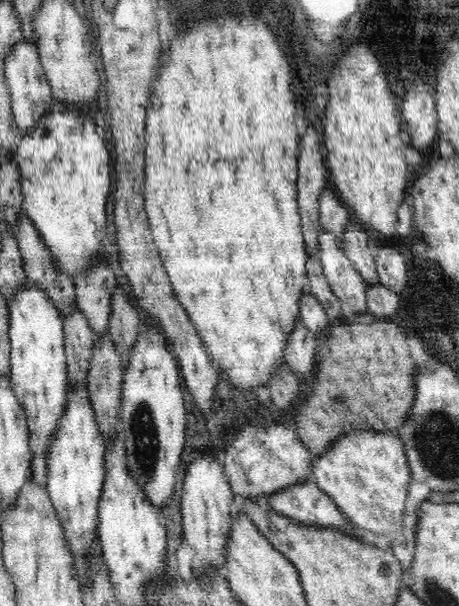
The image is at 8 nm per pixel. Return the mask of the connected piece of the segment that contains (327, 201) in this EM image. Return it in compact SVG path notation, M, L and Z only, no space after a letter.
M330 183L321 191L318 207L319 218L325 231L338 238L343 238L343 231L346 229L345 225L349 220L349 212L333 191Z

